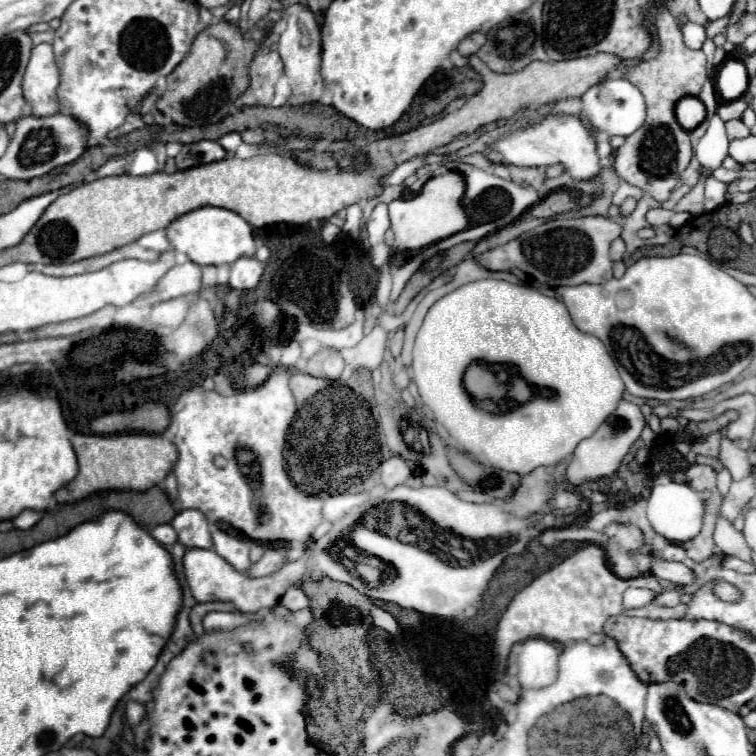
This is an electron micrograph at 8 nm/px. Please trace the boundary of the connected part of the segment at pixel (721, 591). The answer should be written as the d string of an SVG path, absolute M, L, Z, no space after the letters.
M717 582L715 592L717 592L717 596L719 596L719 598L723 598L723 600L727 600L727 602L735 602L735 600L739 600L739 592L737 592L737 588L735 588L735 586L731 586L731 584Z

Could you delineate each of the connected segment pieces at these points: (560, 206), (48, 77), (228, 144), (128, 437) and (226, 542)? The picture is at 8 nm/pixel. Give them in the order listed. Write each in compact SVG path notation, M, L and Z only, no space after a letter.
M559 190L559 192L549 194L543 202L535 204L533 208L529 208L529 212L535 218L551 218L555 214L561 214L561 212L567 212L567 210L575 210L575 206L577 204L571 200L571 194L565 192L565 190Z
M39 44L31 50L31 60L23 76L23 96L31 104L31 116L45 118L61 110L57 100L61 76L51 44Z
M231 132L231 134L225 134L225 136L221 136L219 140L217 140L229 154L233 154L239 146L241 146L241 134L237 134L237 132Z
M75 434L71 442L77 454L79 474L71 484L55 492L59 504L79 502L101 490L145 492L153 486L159 486L165 480L165 476L173 472L173 466L177 464L177 448L161 434L111 434L111 436Z
M215 530L213 532L213 544L215 544L215 552L221 558L225 558L237 572L245 572L251 566L249 540L231 536L223 530Z

